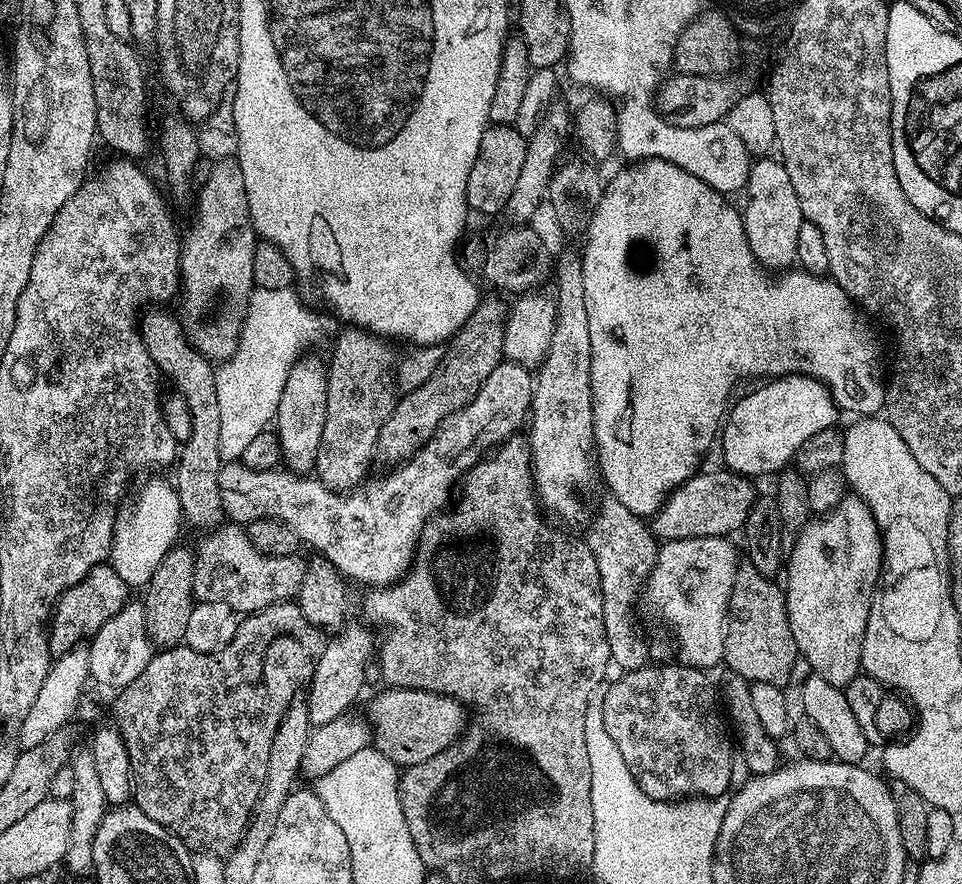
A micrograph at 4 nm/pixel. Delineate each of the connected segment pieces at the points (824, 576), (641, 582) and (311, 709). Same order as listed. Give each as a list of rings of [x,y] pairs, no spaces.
[[[855,494],[845,495],[838,507],[823,518],[809,522],[802,530],[799,542],[790,550],[786,560],[786,595],[790,630],[794,634],[796,651],[809,664],[812,672],[822,674],[836,688],[847,688],[855,676],[861,675],[860,655],[866,622],[870,618],[872,595],[880,582],[884,562],[884,542],[880,527],[865,500]]]
[[[608,494],[600,501],[596,517],[586,529],[586,543],[589,550],[594,554],[594,562],[598,566],[600,575],[600,585],[602,586],[602,622],[606,622],[606,638],[610,646],[612,664],[620,667],[620,670],[631,670],[633,668],[649,667],[652,656],[652,648],[643,640],[636,636],[636,612],[632,607],[636,604],[636,599],[641,599],[648,583],[648,575],[654,570],[656,565],[656,553],[658,551],[658,541],[652,535],[652,529],[641,517],[635,516],[618,498]]]
[[[345,627],[335,638],[329,639],[324,646],[324,652],[318,658],[316,669],[312,675],[312,683],[306,692],[306,703],[308,705],[308,717],[313,726],[329,724],[334,722],[334,718],[345,715],[348,708],[360,696],[360,691],[364,688],[364,675],[368,672],[368,663],[374,660],[374,636],[367,632],[369,629]]]

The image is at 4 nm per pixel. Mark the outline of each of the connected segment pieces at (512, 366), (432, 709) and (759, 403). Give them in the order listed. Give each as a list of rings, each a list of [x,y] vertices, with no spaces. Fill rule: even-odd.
[[[507,358],[501,360],[494,374],[490,374],[490,378],[482,382],[475,398],[465,408],[443,420],[434,435],[420,447],[420,451],[412,459],[393,467],[389,471],[392,472],[389,476],[380,476],[377,480],[369,479],[362,490],[341,494],[332,492],[321,480],[308,474],[297,474],[275,468],[250,470],[243,462],[221,463],[218,486],[222,494],[224,515],[231,523],[241,526],[251,526],[257,520],[288,524],[305,545],[309,544],[310,547],[317,548],[320,551],[317,553],[323,559],[329,560],[341,576],[349,581],[357,580],[360,584],[368,584],[369,589],[384,588],[388,584],[394,584],[411,569],[416,555],[416,546],[420,543],[420,531],[433,516],[437,515],[438,510],[449,503],[447,500],[452,487],[455,484],[457,487],[462,477],[480,463],[485,454],[491,453],[493,449],[517,435],[525,427],[532,407],[533,383],[534,376],[529,369]]]
[[[388,686],[383,690],[385,692],[369,706],[366,716],[374,733],[374,747],[401,769],[412,768],[434,758],[434,754],[442,754],[442,750],[455,744],[469,727],[470,716],[465,705],[452,696],[417,688]]]
[[[809,376],[772,378],[756,387],[760,386],[761,388],[746,393],[740,401],[737,399],[729,407],[718,436],[718,449],[720,448],[721,454],[724,455],[723,467],[727,471],[749,478],[768,475],[771,477],[785,471],[795,461],[796,452],[802,446],[802,442],[810,442],[810,438],[814,438],[814,434],[822,434],[822,430],[836,428],[836,419],[841,419],[842,416],[828,392],[828,387]]]

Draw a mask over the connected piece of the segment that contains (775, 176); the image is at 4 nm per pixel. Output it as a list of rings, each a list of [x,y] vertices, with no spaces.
[[[760,158],[749,167],[746,193],[748,201],[742,204],[746,242],[761,266],[769,270],[788,270],[796,264],[798,230],[806,223],[798,194],[790,183],[783,163],[776,158]]]

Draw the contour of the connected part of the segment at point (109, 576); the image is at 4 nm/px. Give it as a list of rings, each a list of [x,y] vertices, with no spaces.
[[[108,562],[94,566],[94,570],[90,570],[86,578],[82,578],[82,582],[67,588],[56,602],[48,629],[48,645],[53,657],[60,656],[95,636],[103,624],[110,622],[110,618],[114,618],[114,614],[118,614],[118,610],[129,603],[128,592],[130,585],[118,578]]]

